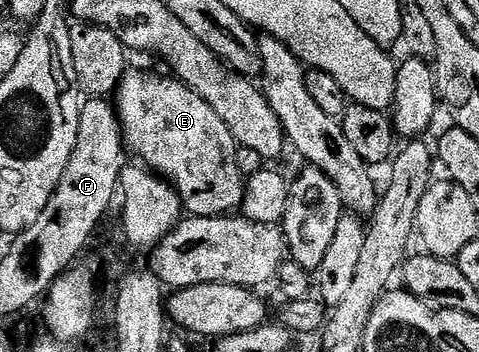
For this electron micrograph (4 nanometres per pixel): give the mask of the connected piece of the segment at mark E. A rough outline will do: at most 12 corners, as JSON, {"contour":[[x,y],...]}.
{"contour":[[128,68],[125,146],[187,196],[240,171],[199,91]]}

